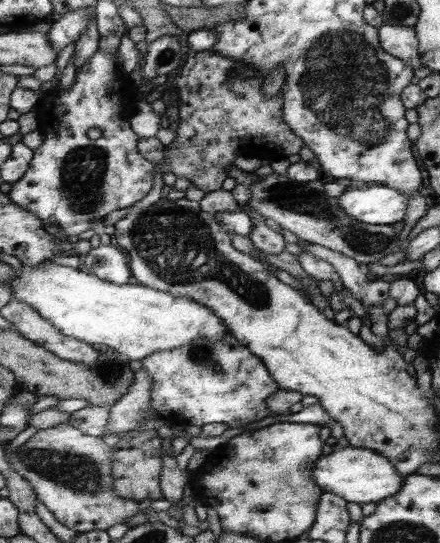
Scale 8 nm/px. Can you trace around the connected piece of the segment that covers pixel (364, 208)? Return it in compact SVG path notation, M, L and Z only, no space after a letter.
M354 181L338 197L343 210L355 220L369 224L394 225L405 218L408 196L397 189Z

